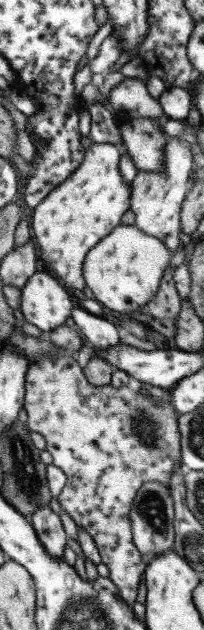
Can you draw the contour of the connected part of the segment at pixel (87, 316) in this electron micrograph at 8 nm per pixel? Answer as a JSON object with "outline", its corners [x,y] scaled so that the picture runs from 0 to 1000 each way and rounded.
{"outline":[[[402,487],[353,489],[338,502],[382,519],[387,529],[456,554],[529,554],[574,546],[578,524],[529,503],[466,502]]]}

